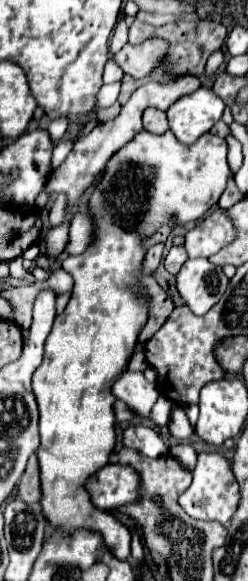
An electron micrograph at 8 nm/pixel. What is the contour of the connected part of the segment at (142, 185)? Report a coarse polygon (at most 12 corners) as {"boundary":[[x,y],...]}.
{"boundary":[[140,130],[90,188],[94,242],[34,372],[42,510],[130,532],[78,486],[116,444],[148,320],[144,240],[200,220],[226,142]]}

